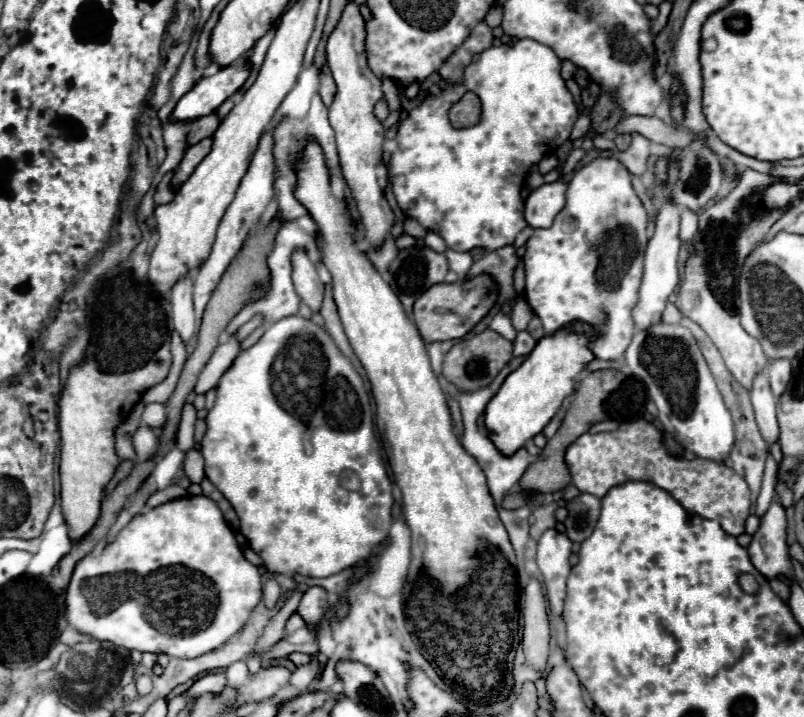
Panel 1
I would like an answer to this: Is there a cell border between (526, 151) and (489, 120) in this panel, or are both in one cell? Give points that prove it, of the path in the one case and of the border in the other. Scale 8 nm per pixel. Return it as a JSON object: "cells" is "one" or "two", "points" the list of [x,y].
{"cells":"one","points":[[516,132]]}

